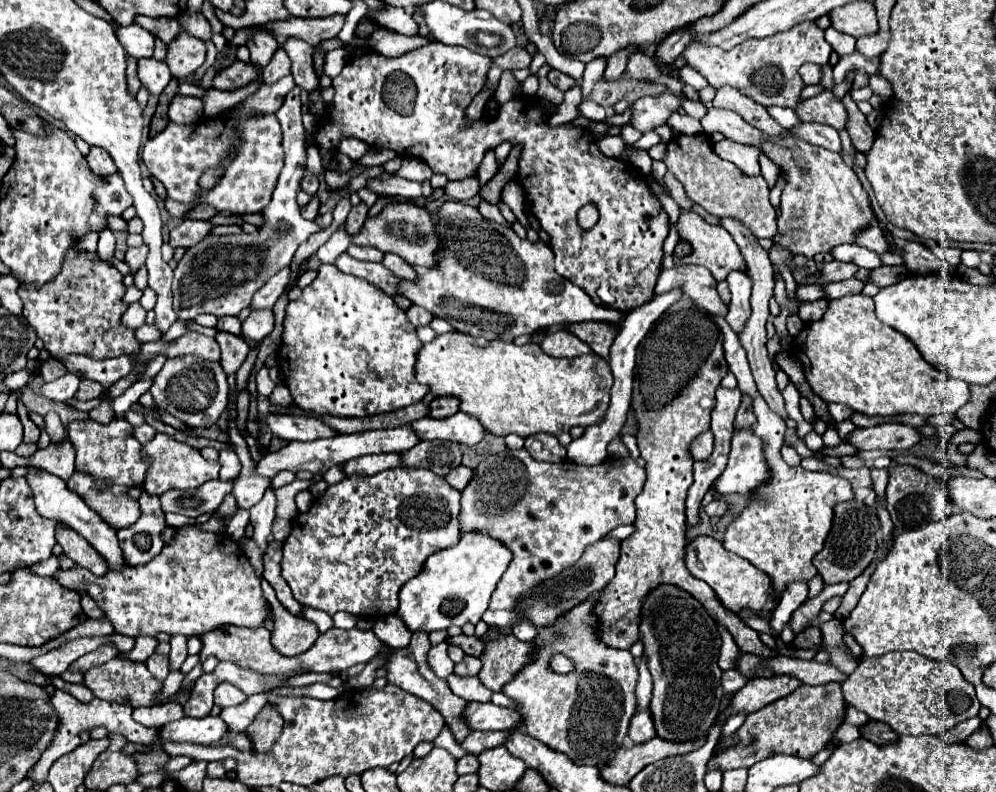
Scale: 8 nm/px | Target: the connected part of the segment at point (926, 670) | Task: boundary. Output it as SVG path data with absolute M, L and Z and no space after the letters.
M894 651L862 659L858 669L842 681L848 705L864 711L870 719L888 723L898 735L940 735L960 721L978 715L980 703L974 685L948 661L926 659L916 651Z

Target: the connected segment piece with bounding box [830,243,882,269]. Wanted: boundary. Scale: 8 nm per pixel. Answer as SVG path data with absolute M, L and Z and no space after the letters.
M848 243L848 245L838 245L830 251L830 255L838 261L850 261L850 263L856 263L860 267L866 267L866 269L876 269L880 267L880 257L872 251L868 251L866 247L860 247L860 245L854 245L854 243Z

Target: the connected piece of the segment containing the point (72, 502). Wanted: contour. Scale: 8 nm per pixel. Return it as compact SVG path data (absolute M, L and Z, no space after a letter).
M28 467L26 479L28 479L28 485L30 485L32 491L34 491L36 511L38 511L42 517L62 521L62 523L70 525L72 529L76 529L76 531L106 559L106 563L108 563L110 569L122 571L122 569L128 567L128 565L124 563L124 555L122 555L122 551L120 551L120 547L118 547L116 529L114 529L114 527L108 527L108 523L106 523L104 519L100 519L100 515L98 515L96 511L92 511L92 509L80 499L78 493L70 491L70 489L66 487L66 483L64 483L60 477L52 475L52 473L44 471L44 469L38 469L38 467Z

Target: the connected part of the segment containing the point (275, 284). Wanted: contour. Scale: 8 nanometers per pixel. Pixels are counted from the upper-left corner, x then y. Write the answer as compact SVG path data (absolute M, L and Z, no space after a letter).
M284 267L282 271L278 271L278 275L270 277L268 283L254 295L250 309L272 309L282 291L286 289L288 281L290 281L290 267Z

